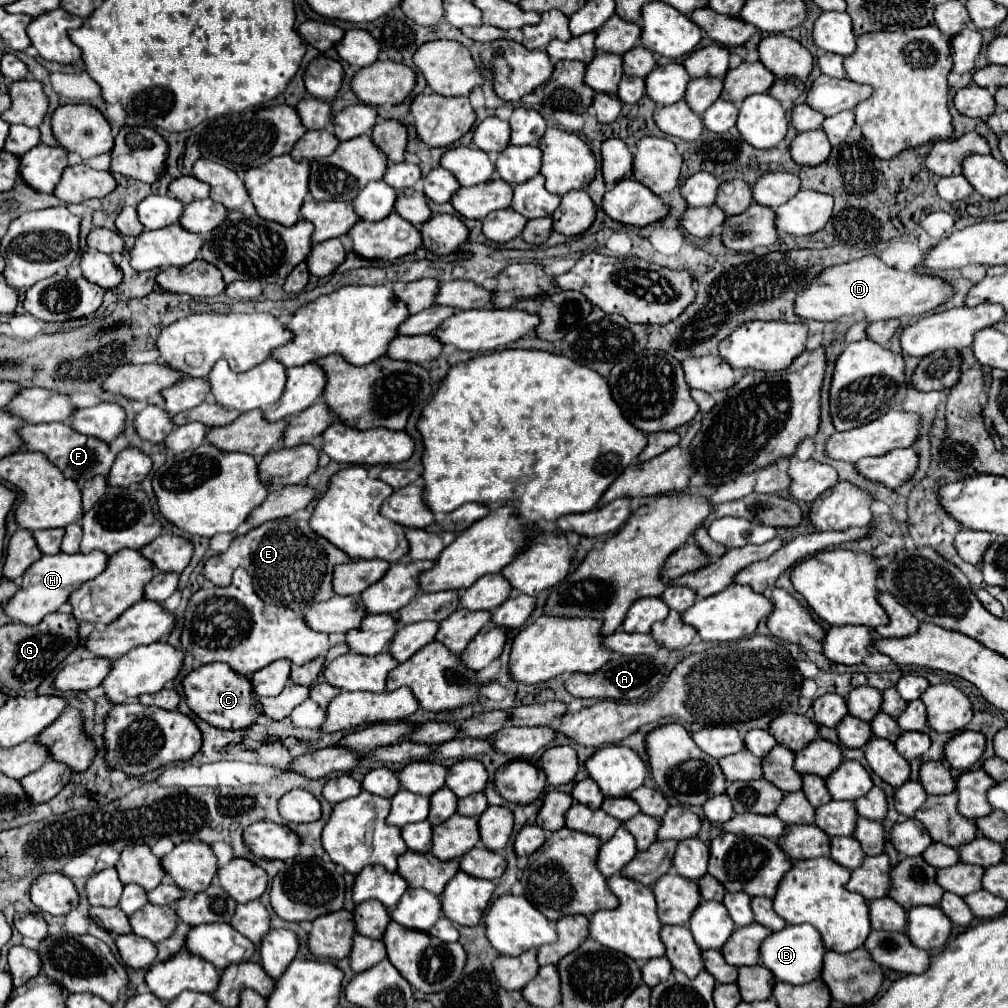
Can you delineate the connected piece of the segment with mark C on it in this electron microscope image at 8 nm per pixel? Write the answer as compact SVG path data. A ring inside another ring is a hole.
M227 664L199 666L191 670L181 684L189 710L217 728L245 728L261 716L261 708L255 704L257 696L253 696L249 676L237 676L237 672L233 672Z

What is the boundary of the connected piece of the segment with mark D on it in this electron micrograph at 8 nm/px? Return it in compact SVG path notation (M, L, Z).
M865 256L847 264L837 264L825 268L813 280L809 280L803 290L797 294L793 310L799 318L833 322L843 316L863 314L867 322L903 318L903 316L921 316L933 308L945 304L953 294L953 288L941 278L921 274L917 270L899 272L883 264L877 256Z

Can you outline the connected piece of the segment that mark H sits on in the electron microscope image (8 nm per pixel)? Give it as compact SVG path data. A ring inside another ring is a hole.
M59 552L59 554L53 554L53 556L41 556L23 574L21 588L3 608L5 614L13 622L21 622L21 624L27 624L27 626L39 624L43 620L43 616L47 616L51 612L57 612L57 608L67 602L67 598L73 590L77 590L81 584L85 584L87 580L93 580L97 574L101 574L105 570L105 560L107 558L109 556L103 554L103 552L89 552L89 554Z

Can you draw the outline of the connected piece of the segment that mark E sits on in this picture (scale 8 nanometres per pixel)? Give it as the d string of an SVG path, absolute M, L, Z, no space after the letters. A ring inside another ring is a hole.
M279 518L233 538L231 546L223 554L211 556L205 562L203 574L215 586L229 586L233 570L241 566L251 574L255 592L257 596L261 596L261 600L303 612L303 608L307 608L311 602L323 602L333 596L333 568L349 560L351 558L345 552L341 552L327 540L313 536L305 520Z

